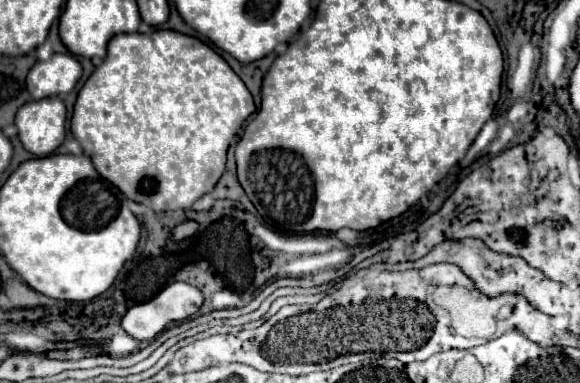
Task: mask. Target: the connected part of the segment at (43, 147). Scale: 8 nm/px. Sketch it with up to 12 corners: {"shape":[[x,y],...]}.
{"shape":[[58,96],[26,102],[16,128],[28,152],[48,156],[64,142]]}

